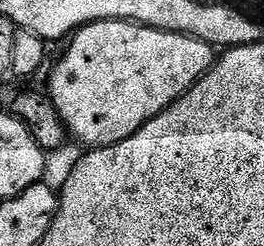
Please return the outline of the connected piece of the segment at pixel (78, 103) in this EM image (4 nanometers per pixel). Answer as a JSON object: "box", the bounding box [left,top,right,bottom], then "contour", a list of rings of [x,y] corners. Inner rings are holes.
{"box":[48,20,216,150],"contour":[[[98,20],[95,24],[83,24],[73,36],[69,37],[66,46],[66,53],[59,58],[58,65],[55,66],[54,73],[50,76],[48,99],[56,106],[56,110],[62,119],[62,127],[66,129],[73,139],[75,136],[80,143],[87,144],[85,147],[90,150],[111,148],[113,144],[124,142],[132,134],[139,132],[149,120],[156,118],[156,114],[160,114],[168,105],[182,97],[213,66],[216,59],[215,49],[205,44],[204,41],[185,36],[183,33],[168,33],[160,29],[146,28],[143,24],[132,24],[129,20]]]}

